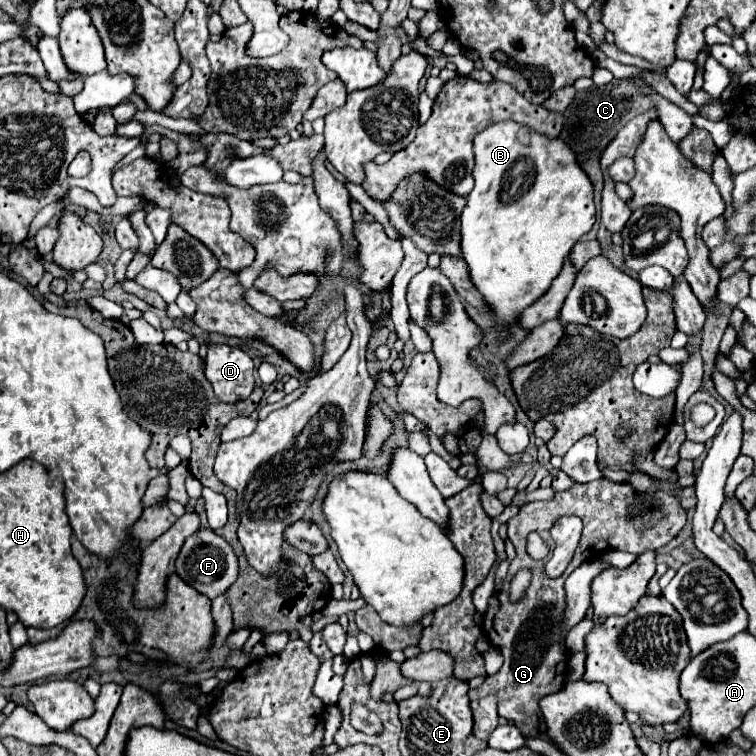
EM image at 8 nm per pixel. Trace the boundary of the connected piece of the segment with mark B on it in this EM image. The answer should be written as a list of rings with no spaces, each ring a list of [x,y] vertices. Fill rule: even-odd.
[[[515,121],[495,123],[475,137],[473,179],[475,187],[467,195],[467,205],[461,213],[461,257],[469,267],[475,289],[491,309],[497,339],[507,341],[509,327],[517,323],[519,313],[549,291],[573,245],[593,227],[593,185],[561,139],[545,139]]]

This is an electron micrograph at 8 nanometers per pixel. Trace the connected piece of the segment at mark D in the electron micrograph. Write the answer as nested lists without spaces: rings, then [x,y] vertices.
[[[209,343],[205,359],[205,377],[223,403],[247,399],[255,387],[253,359],[239,347],[227,343]]]

